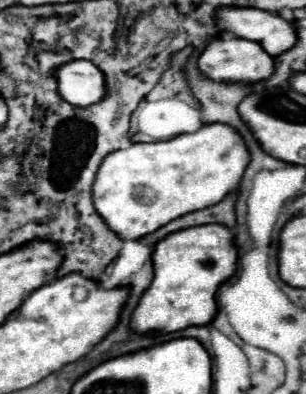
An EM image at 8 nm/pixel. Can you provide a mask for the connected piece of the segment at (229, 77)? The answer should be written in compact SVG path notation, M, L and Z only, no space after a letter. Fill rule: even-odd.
M217 35L201 51L197 59L197 67L207 79L217 83L257 83L273 73L273 57L267 55L261 49L261 45L255 45L255 41L243 41L231 35L227 37Z

